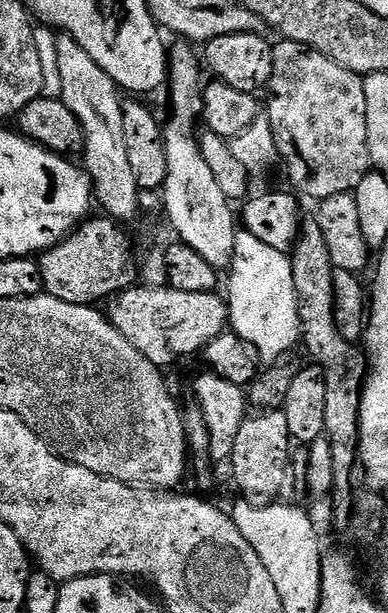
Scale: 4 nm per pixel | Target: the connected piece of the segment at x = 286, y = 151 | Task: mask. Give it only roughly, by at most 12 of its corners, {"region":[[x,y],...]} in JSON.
{"region":[[275,42],[272,125],[289,186],[351,194],[372,170],[365,78]]}

